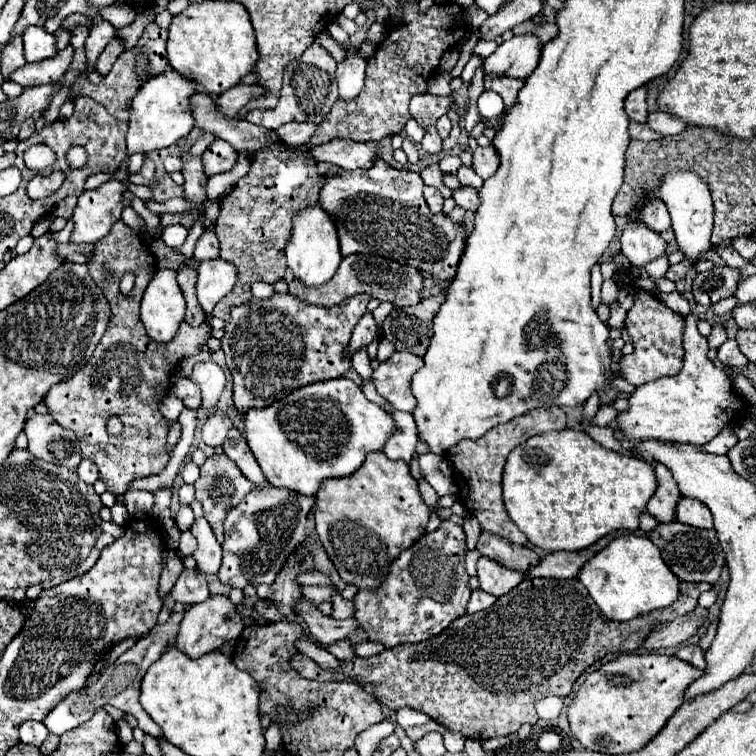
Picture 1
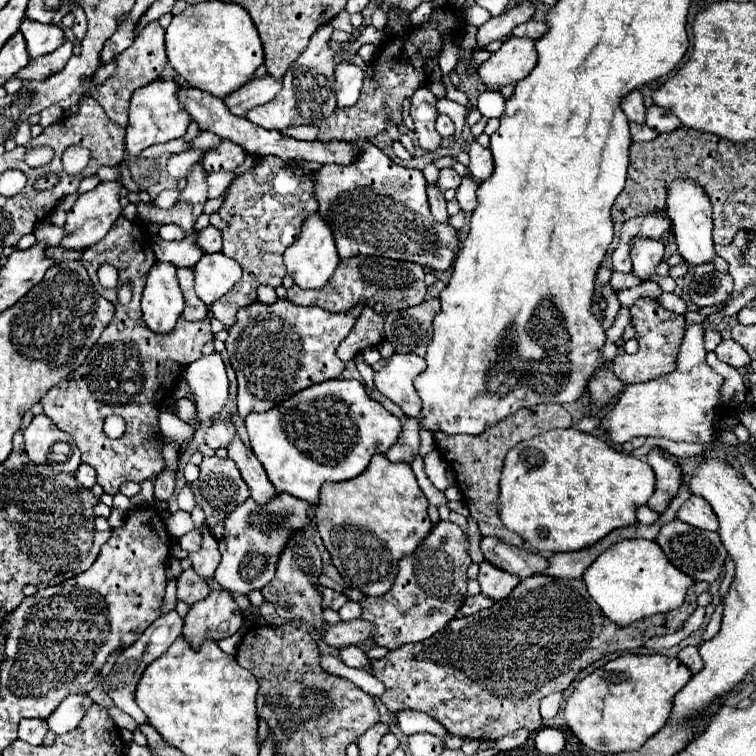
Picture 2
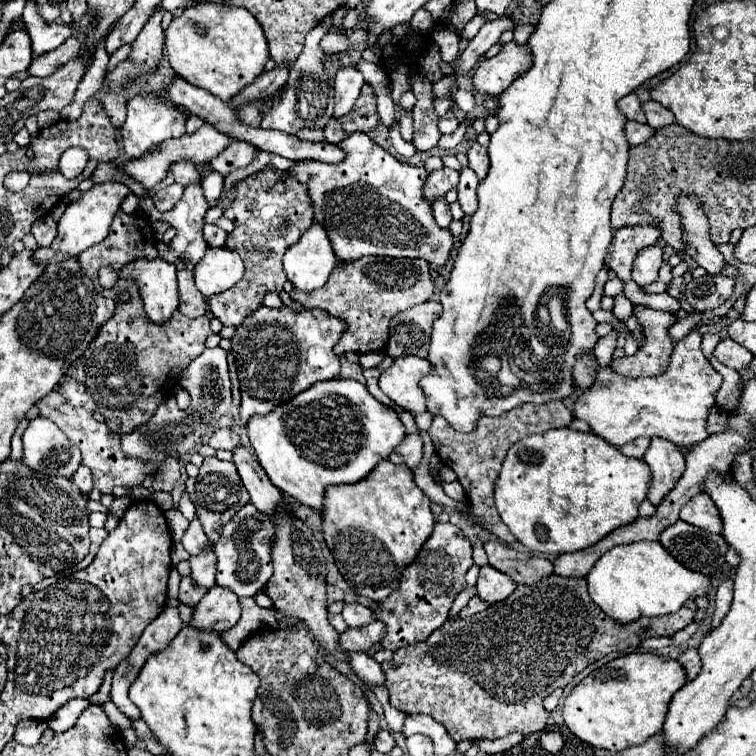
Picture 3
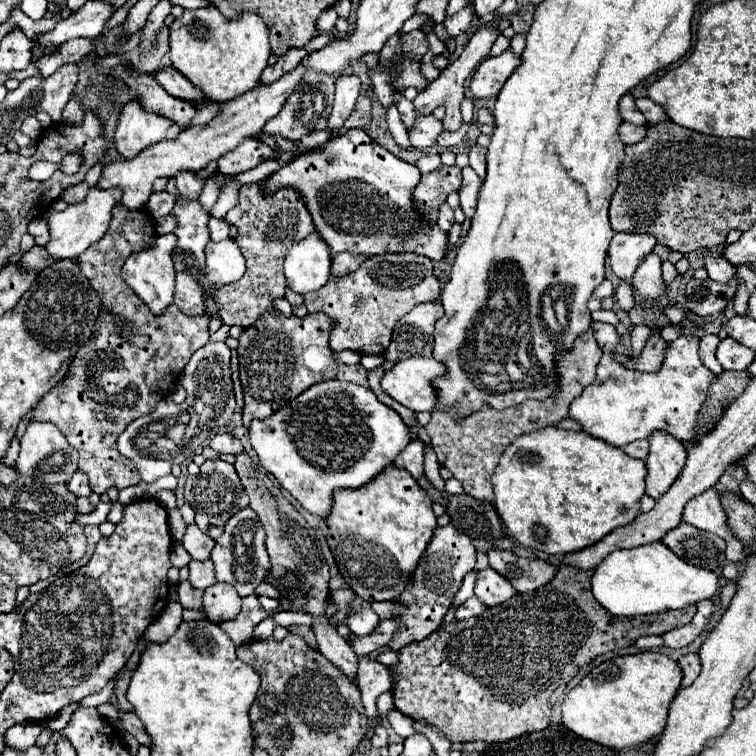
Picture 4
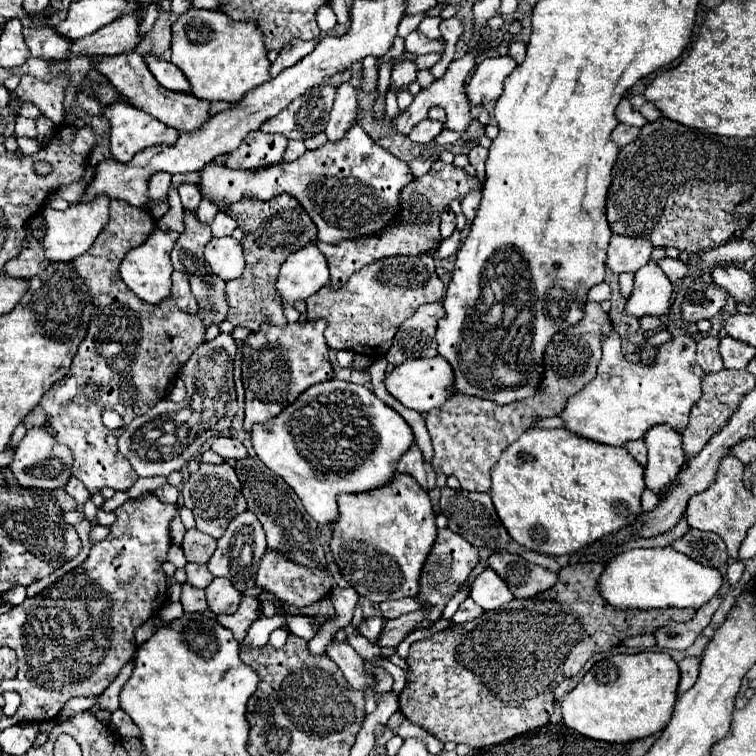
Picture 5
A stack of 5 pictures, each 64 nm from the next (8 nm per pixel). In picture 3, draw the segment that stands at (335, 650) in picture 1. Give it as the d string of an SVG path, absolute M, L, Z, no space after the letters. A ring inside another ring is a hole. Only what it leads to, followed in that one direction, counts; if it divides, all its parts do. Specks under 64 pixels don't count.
M348 652L348 664L356 672L356 676L364 678L366 682L374 686L384 684L384 672L380 672L380 664L372 660L366 652Z

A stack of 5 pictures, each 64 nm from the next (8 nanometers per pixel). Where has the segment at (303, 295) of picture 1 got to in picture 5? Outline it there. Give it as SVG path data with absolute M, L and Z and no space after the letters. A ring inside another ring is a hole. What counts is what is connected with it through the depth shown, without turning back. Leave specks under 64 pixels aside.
M430 254L388 256L366 264L360 272L354 272L338 290L332 286L320 288L306 300L306 306L308 320L328 320L324 336L332 350L352 350L368 358L382 358L402 320L412 316L412 312L422 304L442 302L442 296L444 284L436 276L434 258Z

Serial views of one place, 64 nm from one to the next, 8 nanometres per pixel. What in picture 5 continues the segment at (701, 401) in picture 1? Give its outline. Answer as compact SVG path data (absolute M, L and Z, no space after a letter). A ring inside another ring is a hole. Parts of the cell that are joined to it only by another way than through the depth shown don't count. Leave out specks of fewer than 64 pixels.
M612 332L602 340L598 376L568 400L560 418L570 432L610 446L640 440L656 424L668 424L682 434L692 406L700 400L704 376L706 372L696 362L696 342L690 336L674 336L658 348L658 358L652 366L642 366L640 362L624 360L620 336Z

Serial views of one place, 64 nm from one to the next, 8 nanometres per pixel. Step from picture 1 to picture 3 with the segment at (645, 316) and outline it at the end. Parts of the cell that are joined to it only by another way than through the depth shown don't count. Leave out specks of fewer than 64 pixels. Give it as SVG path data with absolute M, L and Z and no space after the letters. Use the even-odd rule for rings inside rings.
M636 304L634 306L634 316L638 318L640 322L640 330L644 334L644 344L640 346L640 350L634 354L634 356L624 356L624 358L614 358L610 362L610 368L620 374L620 376L630 376L630 378L644 378L644 376L660 376L668 364L670 364L670 354L674 350L674 344L676 340L670 338L668 334L668 328L676 322L676 316L670 314L670 312L662 312L662 310L652 310L648 306L640 306Z

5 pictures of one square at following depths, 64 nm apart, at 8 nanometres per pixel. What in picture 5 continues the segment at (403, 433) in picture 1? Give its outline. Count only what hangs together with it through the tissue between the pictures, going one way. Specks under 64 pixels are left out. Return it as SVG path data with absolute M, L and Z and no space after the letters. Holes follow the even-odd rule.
M414 444L408 452L402 454L402 458L398 460L396 470L414 476L416 482L418 482L422 488L426 488L426 470L424 470L424 460L422 460L422 452L420 452L420 448L418 448L416 444Z

